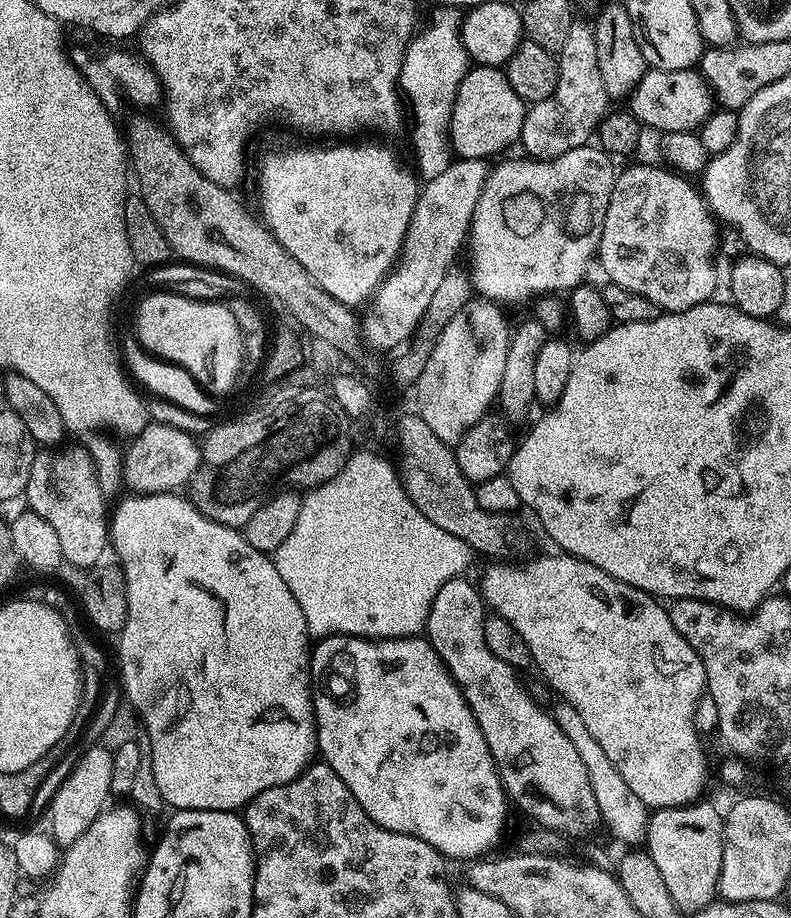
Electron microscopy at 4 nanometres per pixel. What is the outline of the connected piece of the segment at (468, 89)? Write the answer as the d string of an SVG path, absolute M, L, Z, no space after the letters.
M482 64L479 66L469 67L465 78L462 79L462 84L458 87L458 94L454 101L454 110L453 117L450 118L450 130L448 131L448 137L452 139L452 150L453 153L461 160L482 160L487 161L489 159L488 156L496 156L499 157L501 154L499 152L504 152L508 147L513 143L514 145L519 141L520 135L522 134L522 122L524 121L524 114L526 111L526 105L522 98L518 98L518 94L514 94L514 86L510 86L510 82L508 81L507 71L503 67L493 66L490 64Z

